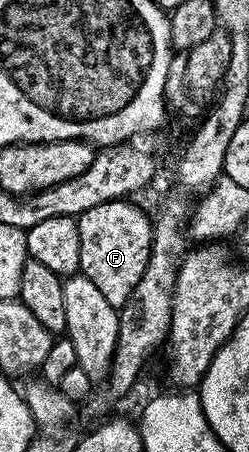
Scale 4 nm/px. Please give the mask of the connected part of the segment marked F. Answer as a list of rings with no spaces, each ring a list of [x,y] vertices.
[[[113,199],[96,209],[88,209],[77,216],[80,229],[80,271],[85,275],[110,305],[121,309],[132,297],[132,289],[148,269],[150,242],[152,241],[151,216],[145,215],[134,201]]]

